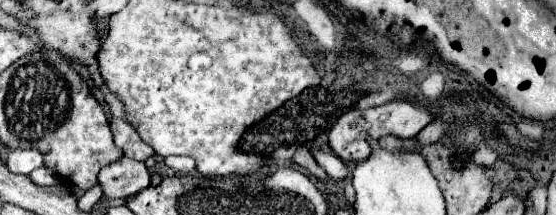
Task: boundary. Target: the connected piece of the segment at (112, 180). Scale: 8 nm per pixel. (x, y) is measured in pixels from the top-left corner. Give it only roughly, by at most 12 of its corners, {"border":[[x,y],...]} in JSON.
{"border":[[121,157],[99,171],[103,197],[149,187],[145,163]]}

